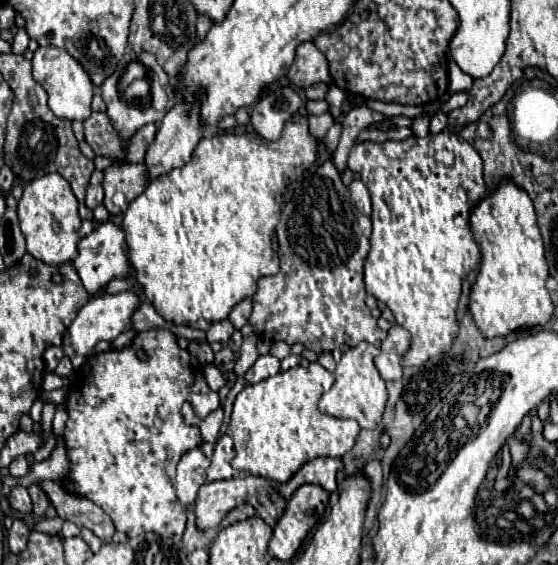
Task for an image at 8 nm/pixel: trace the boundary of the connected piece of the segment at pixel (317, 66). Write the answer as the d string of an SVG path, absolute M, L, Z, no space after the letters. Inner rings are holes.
M311 41L301 43L297 47L297 55L287 77L295 89L307 89L313 83L330 84L332 82L325 55Z

